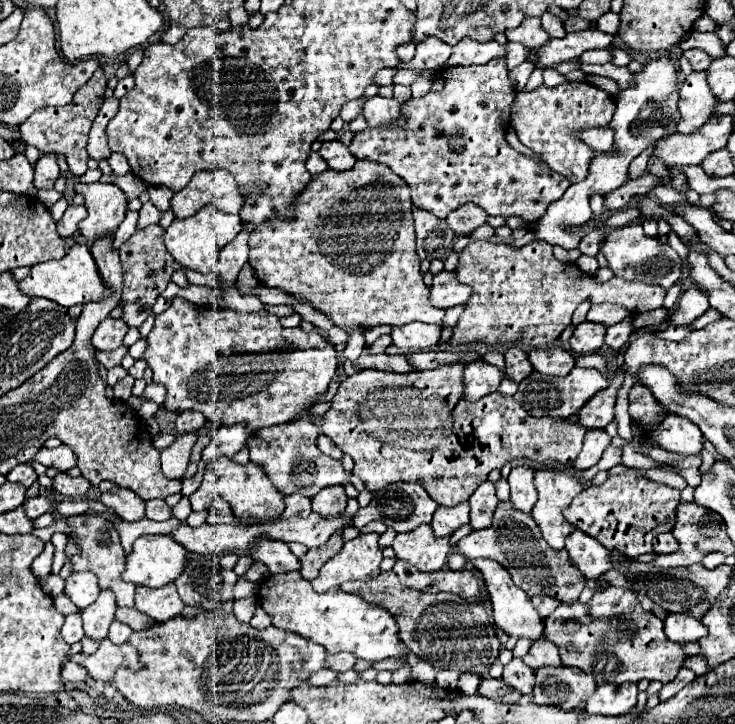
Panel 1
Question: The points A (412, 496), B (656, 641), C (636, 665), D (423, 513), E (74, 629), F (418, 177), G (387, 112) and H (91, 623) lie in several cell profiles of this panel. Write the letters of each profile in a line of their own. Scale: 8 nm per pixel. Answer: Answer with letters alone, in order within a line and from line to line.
A D
B C
E
F
G
H

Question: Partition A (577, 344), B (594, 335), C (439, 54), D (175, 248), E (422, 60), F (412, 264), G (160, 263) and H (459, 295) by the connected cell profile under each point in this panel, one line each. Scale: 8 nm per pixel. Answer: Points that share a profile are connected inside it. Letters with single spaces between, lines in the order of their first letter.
A B
C E
D
F
G
H

